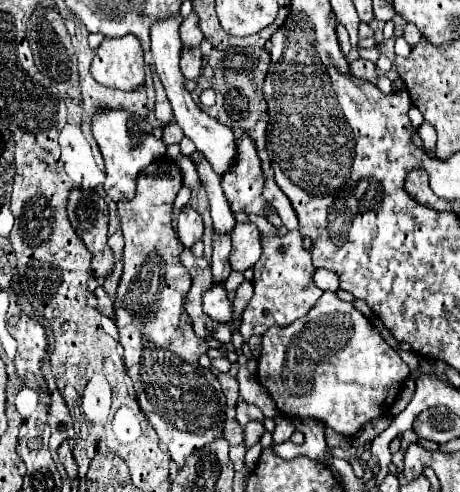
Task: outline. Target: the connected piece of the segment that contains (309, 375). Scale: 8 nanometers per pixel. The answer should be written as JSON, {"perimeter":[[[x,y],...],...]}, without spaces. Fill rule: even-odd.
{"perimeter":[[[324,291],[316,305],[296,323],[288,327],[270,327],[262,335],[262,353],[258,359],[258,381],[268,389],[280,413],[288,417],[314,417],[324,421],[334,431],[350,437],[364,423],[384,417],[402,387],[410,377],[408,365],[380,337],[378,329],[352,303],[338,299],[336,293]]]}

